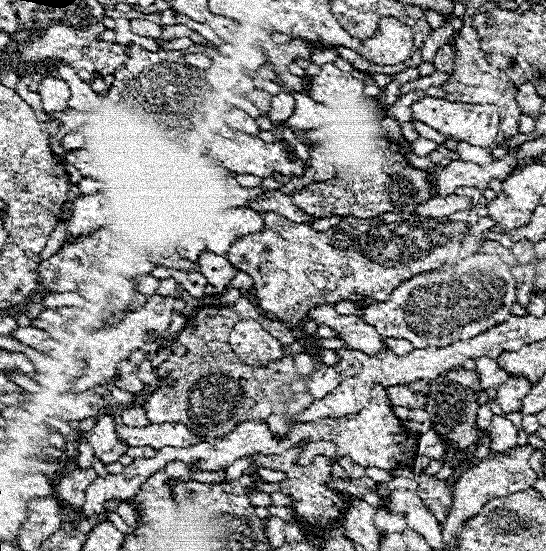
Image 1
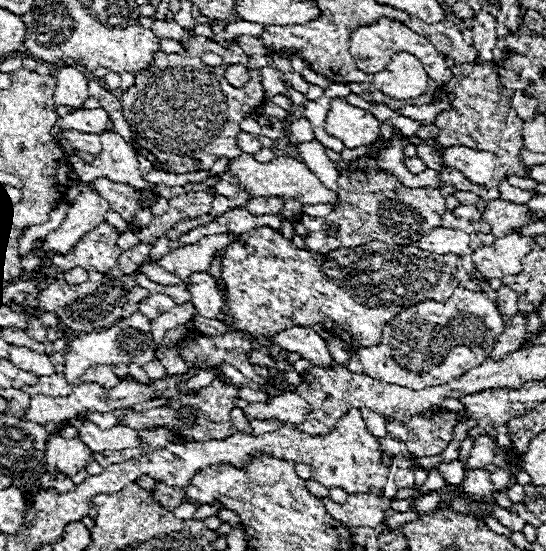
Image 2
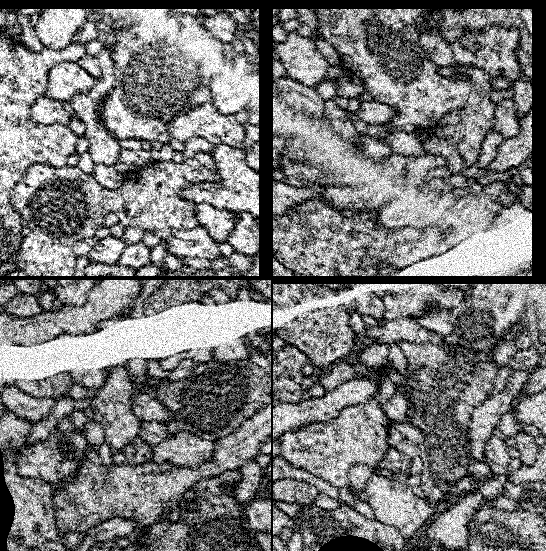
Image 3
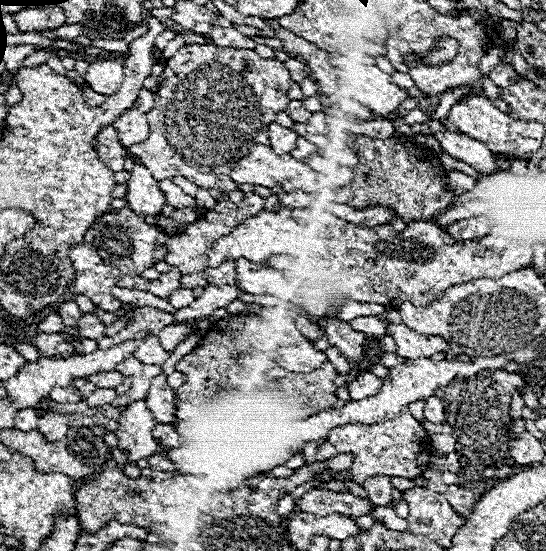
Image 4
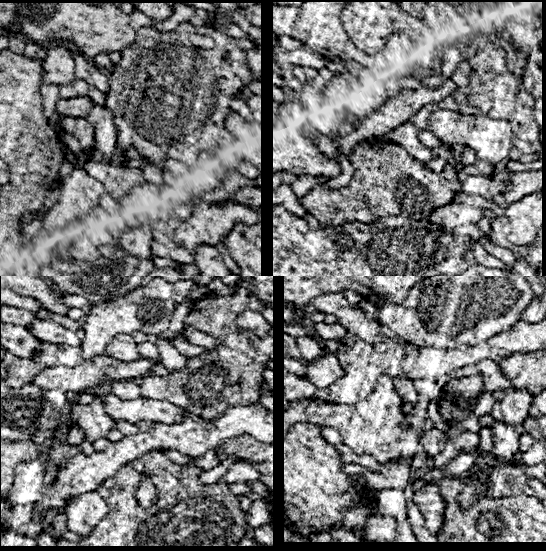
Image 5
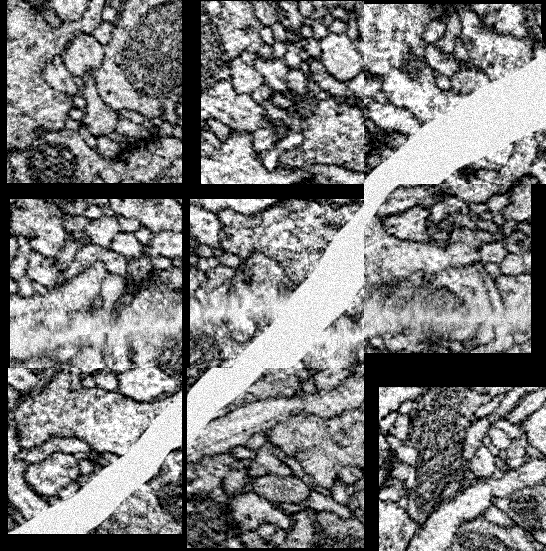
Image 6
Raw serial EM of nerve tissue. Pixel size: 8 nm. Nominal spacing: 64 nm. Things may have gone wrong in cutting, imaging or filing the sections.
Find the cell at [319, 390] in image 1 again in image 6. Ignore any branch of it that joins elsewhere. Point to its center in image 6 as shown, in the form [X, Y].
[326, 379]

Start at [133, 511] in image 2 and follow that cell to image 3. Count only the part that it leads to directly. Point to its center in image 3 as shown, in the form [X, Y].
[209, 542]

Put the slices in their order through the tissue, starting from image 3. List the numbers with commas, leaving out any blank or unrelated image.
3, 6, 4, 1, 5, 2

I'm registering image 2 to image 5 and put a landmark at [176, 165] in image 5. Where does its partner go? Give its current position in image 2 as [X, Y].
[184, 181]

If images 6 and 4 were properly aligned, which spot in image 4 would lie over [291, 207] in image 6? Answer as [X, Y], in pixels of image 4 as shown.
[354, 233]

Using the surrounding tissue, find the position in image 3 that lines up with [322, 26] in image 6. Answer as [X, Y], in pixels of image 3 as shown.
[282, 34]

